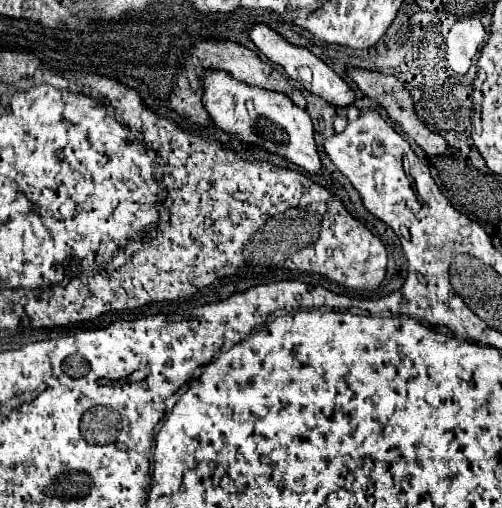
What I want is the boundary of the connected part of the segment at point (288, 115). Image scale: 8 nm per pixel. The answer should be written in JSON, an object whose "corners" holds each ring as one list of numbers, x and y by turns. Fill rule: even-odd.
{"corners":[[203,72,203,108,209,112,211,120,241,138,241,142,261,146,273,154,279,154,307,172,319,172,321,160,313,140,313,124,309,114,297,104,289,102,283,92,269,92,265,88,251,88,233,80,229,72]]}

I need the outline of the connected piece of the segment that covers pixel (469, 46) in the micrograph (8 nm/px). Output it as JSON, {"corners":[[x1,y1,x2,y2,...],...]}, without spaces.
{"corners":[[465,18,455,22,447,36,447,42,451,42,451,46,447,46,449,66,455,72,465,74,483,38,485,38,485,26,481,24,479,18]]}

